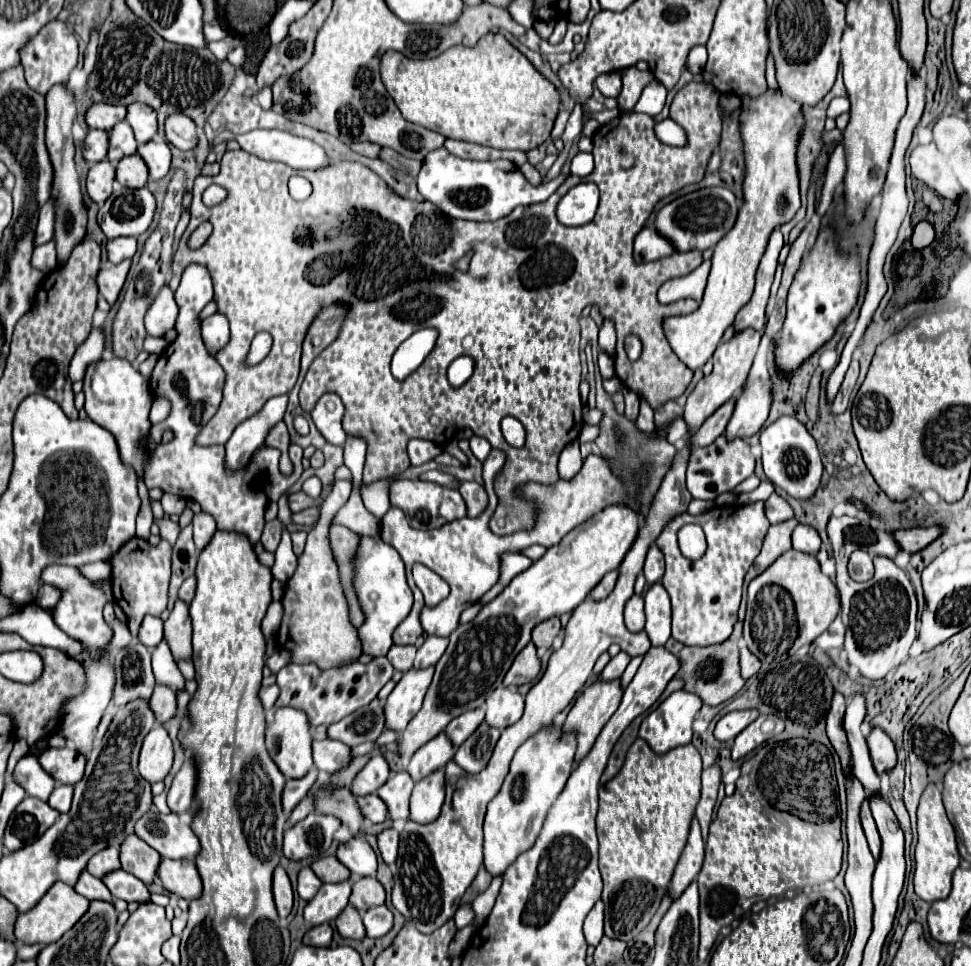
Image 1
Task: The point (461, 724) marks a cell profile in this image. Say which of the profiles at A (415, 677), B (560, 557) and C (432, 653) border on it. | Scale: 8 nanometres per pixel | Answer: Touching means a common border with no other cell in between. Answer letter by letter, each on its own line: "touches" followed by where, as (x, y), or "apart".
A: apart
B: touches (461, 714)
C: apart

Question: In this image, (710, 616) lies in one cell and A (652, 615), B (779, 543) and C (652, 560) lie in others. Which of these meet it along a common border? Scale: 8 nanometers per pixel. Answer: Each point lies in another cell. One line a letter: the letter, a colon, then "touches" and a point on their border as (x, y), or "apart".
A: touches (670, 606)
B: touches (762, 543)
C: touches (664, 560)

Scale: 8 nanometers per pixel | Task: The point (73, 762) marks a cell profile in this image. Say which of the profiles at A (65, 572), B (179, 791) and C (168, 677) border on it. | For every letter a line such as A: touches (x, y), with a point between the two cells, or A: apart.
A: touches (76, 750)
B: apart
C: apart

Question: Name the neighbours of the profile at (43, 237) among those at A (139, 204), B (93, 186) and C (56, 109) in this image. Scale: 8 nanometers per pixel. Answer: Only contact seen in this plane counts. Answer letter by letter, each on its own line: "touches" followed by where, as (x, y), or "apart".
A: apart
B: apart
C: touches (54, 219)

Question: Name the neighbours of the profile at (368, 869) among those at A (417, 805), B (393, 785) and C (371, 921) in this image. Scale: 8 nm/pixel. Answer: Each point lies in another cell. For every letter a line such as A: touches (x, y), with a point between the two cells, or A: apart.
A: apart
B: apart
C: apart

